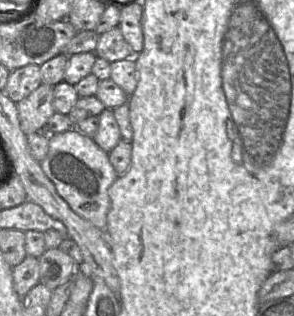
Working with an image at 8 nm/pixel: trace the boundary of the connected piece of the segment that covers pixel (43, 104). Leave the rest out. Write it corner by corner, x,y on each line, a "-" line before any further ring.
42,83
29,96
17,103
20,128
26,136
41,132
55,113
53,90
54,86

